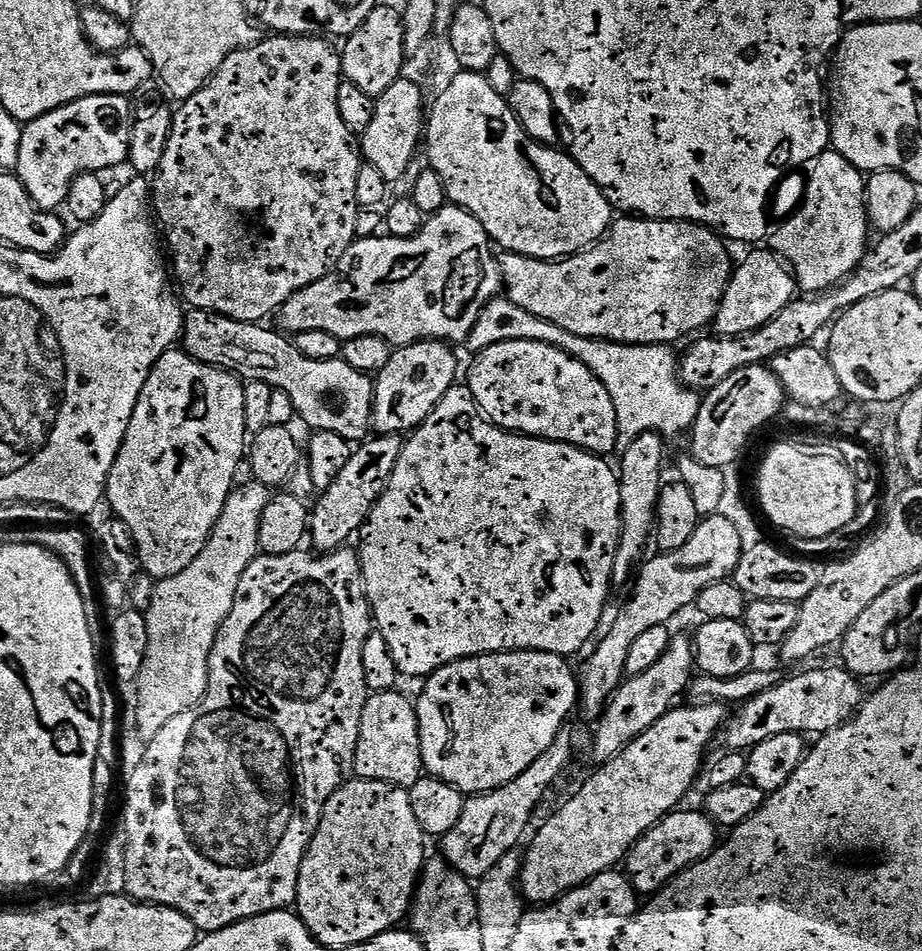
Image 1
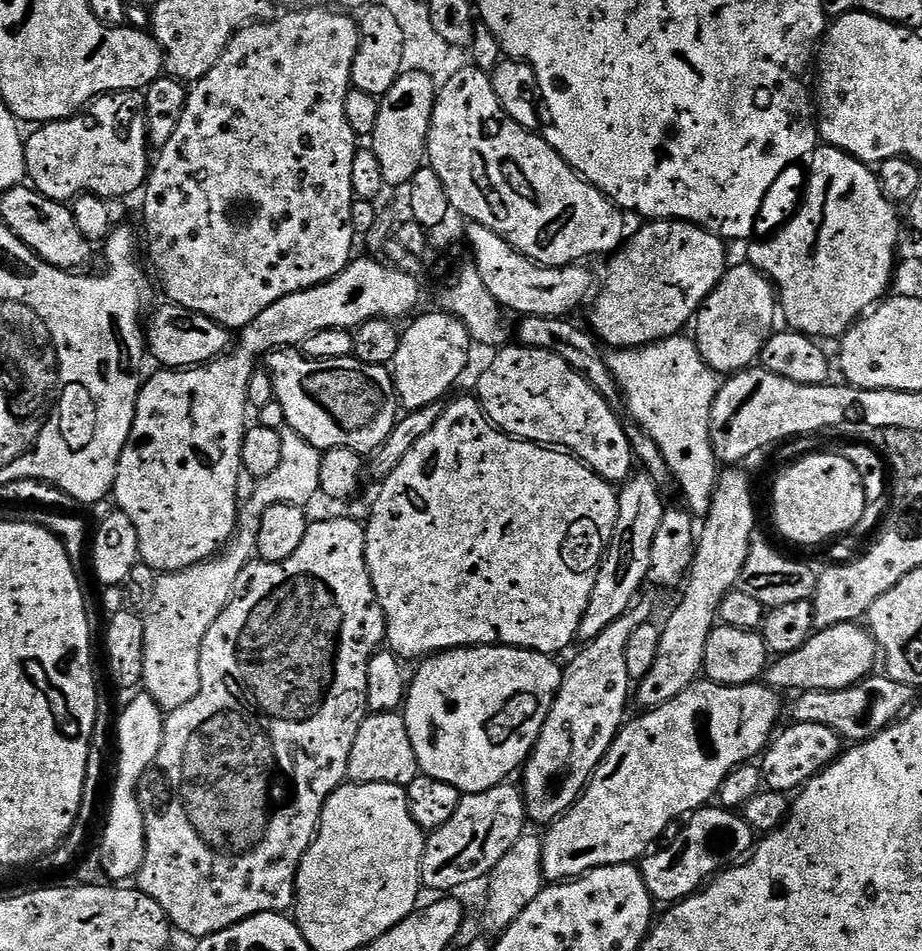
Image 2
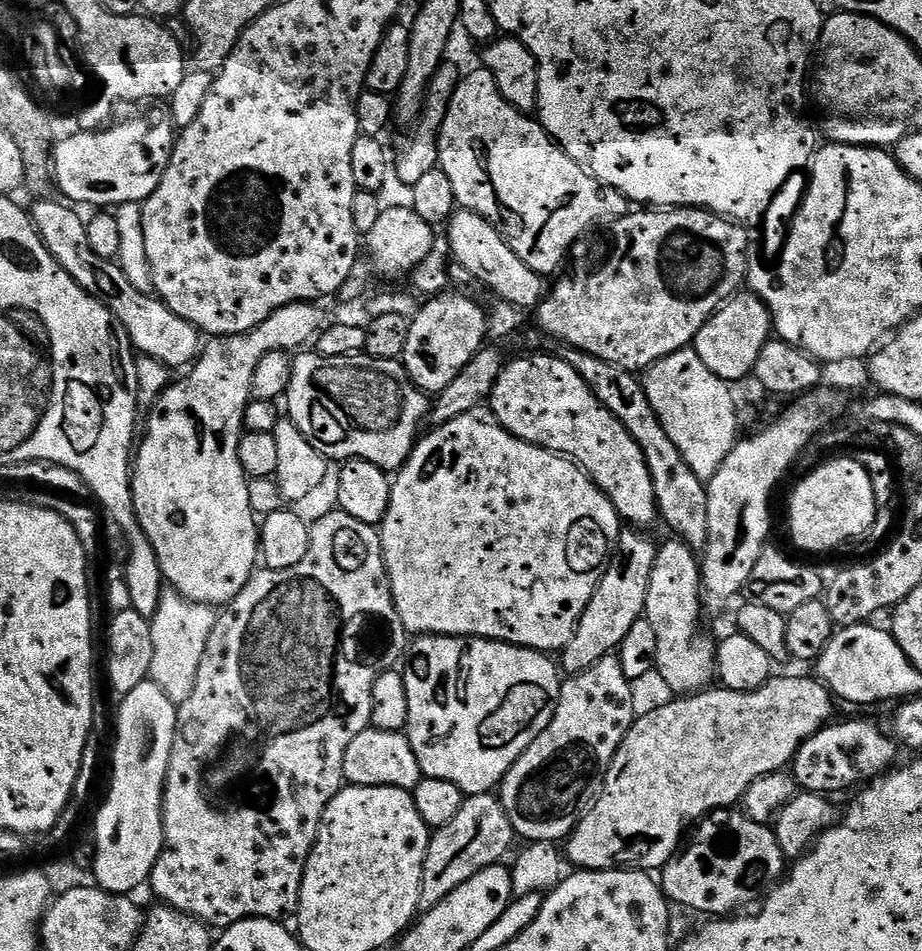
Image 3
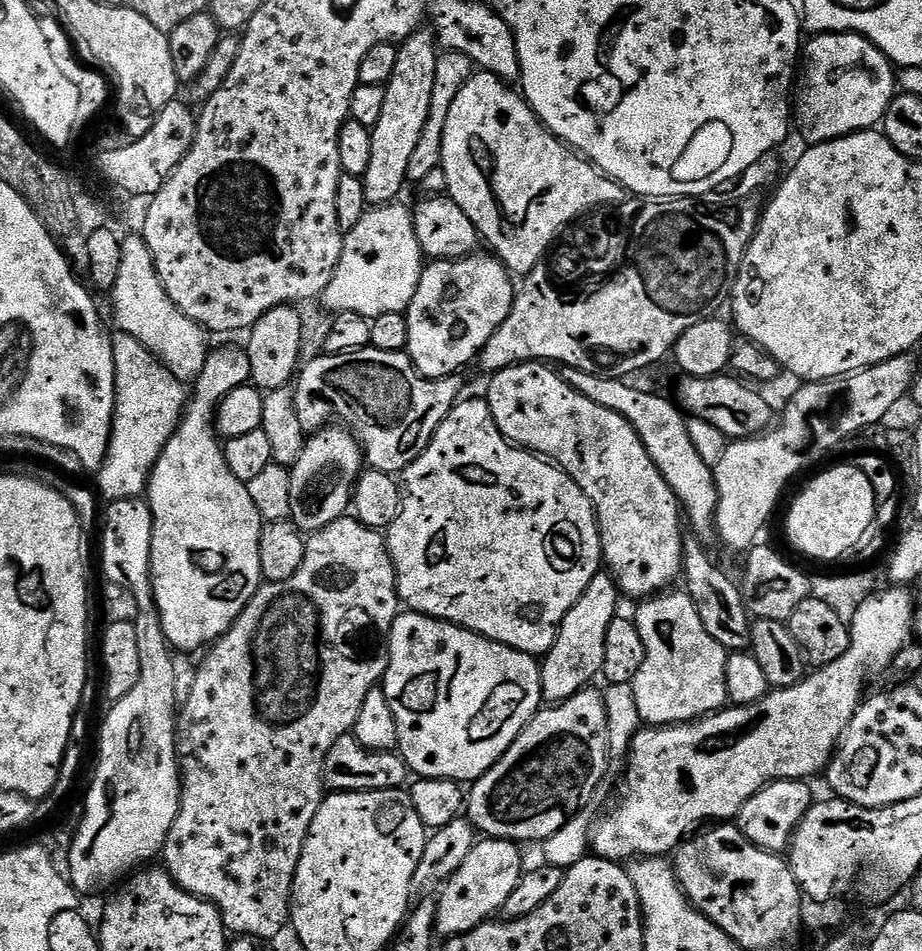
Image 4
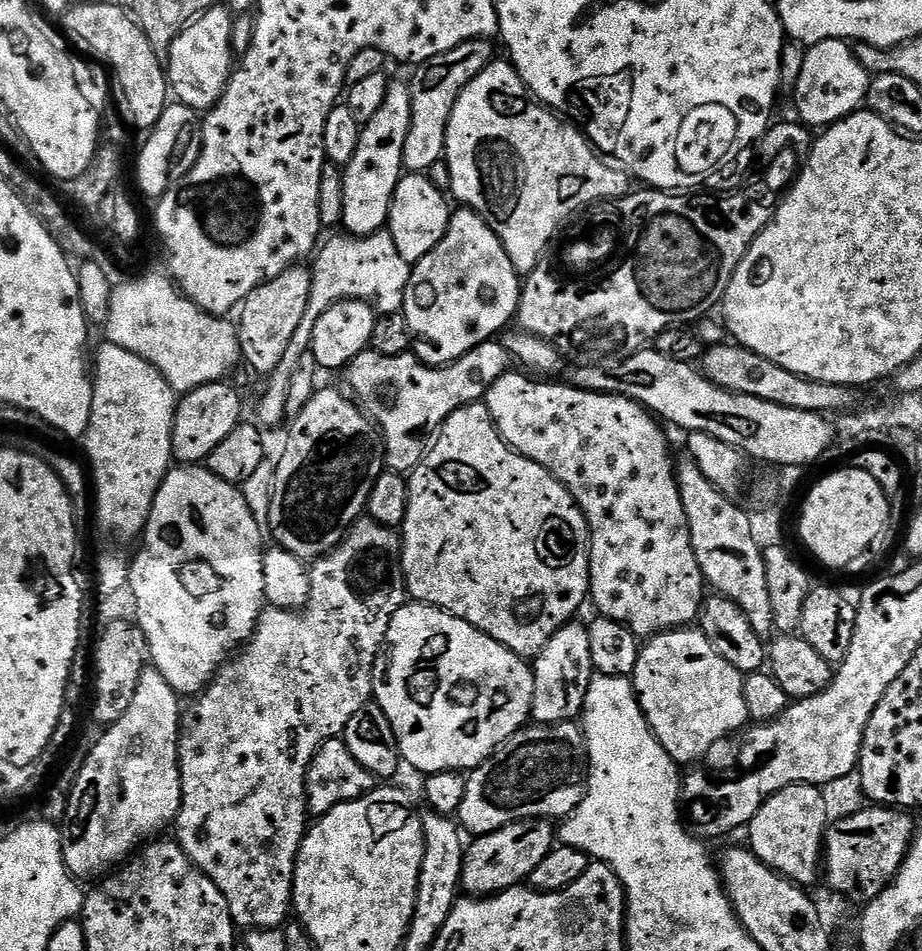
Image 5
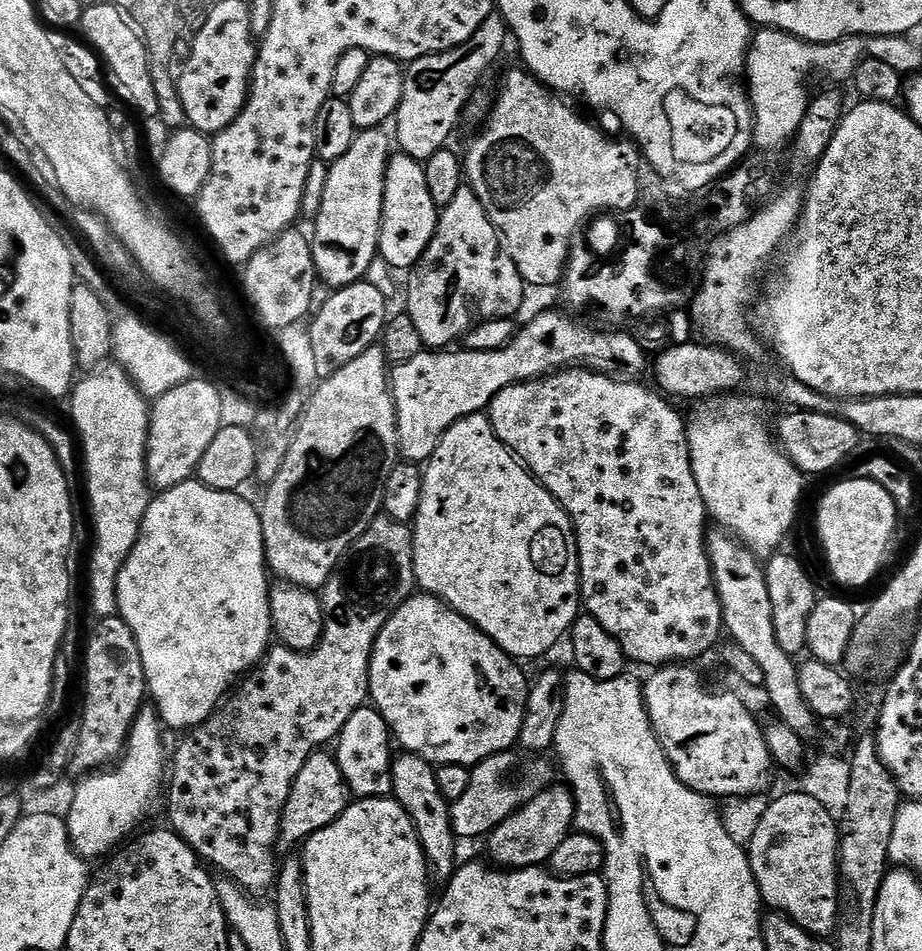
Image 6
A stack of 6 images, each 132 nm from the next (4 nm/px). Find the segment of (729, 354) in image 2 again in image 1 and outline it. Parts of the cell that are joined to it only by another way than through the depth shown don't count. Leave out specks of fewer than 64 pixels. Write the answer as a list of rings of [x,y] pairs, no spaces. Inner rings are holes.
[[[752,250],[744,261],[735,265],[731,279],[720,299],[720,309],[714,321],[715,335],[720,338],[745,336],[766,326],[786,306],[797,299],[798,281],[793,269],[775,251]]]

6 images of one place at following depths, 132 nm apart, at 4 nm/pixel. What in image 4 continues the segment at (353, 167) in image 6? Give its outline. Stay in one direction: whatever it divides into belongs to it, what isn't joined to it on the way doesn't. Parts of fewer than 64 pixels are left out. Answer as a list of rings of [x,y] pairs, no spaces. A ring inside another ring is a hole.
[[[422,26],[410,34],[396,50],[394,74],[390,74],[386,90],[386,103],[382,115],[372,127],[370,166],[362,177],[367,203],[372,206],[391,204],[409,183],[410,157],[418,147],[418,138],[430,118],[430,98],[434,94],[434,70],[438,55],[438,41],[431,27]]]

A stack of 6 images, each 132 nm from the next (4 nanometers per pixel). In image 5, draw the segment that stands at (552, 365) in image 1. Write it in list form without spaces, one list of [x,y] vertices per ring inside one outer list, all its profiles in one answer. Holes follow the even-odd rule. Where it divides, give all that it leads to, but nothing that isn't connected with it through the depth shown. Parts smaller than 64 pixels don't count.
[[[509,370],[504,373],[498,382],[488,387],[486,403],[488,413],[500,431],[500,436],[515,452],[520,452],[530,458],[538,466],[542,466],[552,473],[555,480],[564,485],[564,489],[575,498],[576,507],[586,518],[590,547],[588,549],[588,591],[591,603],[596,603],[596,608],[605,620],[613,620],[625,624],[637,638],[647,638],[657,632],[671,632],[674,628],[683,628],[691,625],[699,617],[701,607],[706,599],[706,581],[698,562],[694,558],[694,550],[690,542],[690,530],[686,510],[682,506],[682,498],[676,481],[676,464],[672,460],[672,452],[668,449],[668,436],[663,432],[661,421],[648,409],[643,408],[637,400],[628,396],[618,396],[607,392],[588,392],[585,388],[574,388],[567,382],[561,384],[539,384],[539,379],[525,374],[520,370]]]

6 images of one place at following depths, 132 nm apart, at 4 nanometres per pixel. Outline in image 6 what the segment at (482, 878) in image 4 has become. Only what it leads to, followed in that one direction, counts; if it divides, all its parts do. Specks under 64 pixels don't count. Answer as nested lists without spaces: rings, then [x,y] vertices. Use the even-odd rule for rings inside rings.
[[[568,786],[545,788],[531,802],[523,804],[487,837],[491,863],[505,870],[544,866],[551,861],[554,850],[573,831],[576,822],[576,798]]]

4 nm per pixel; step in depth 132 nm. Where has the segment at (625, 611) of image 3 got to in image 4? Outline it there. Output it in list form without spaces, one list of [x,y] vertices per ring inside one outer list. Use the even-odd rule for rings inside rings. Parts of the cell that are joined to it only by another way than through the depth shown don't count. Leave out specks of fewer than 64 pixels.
[[[607,571],[597,572],[596,577],[586,586],[582,598],[566,614],[560,624],[560,633],[556,635],[554,646],[543,657],[540,664],[542,678],[542,694],[549,705],[561,704],[574,694],[589,687],[595,676],[604,671],[604,654],[606,652],[606,630],[610,622],[618,615],[616,608],[622,601],[622,593],[616,587],[615,580]]]

